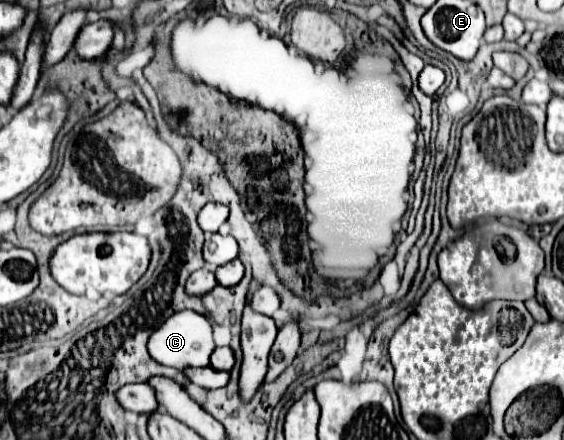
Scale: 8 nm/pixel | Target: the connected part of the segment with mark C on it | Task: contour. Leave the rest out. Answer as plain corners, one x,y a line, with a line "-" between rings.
182,310
172,314
148,340
150,356
164,366
184,372
186,368
206,368
210,366
210,356
216,344
212,340
212,322
194,310

